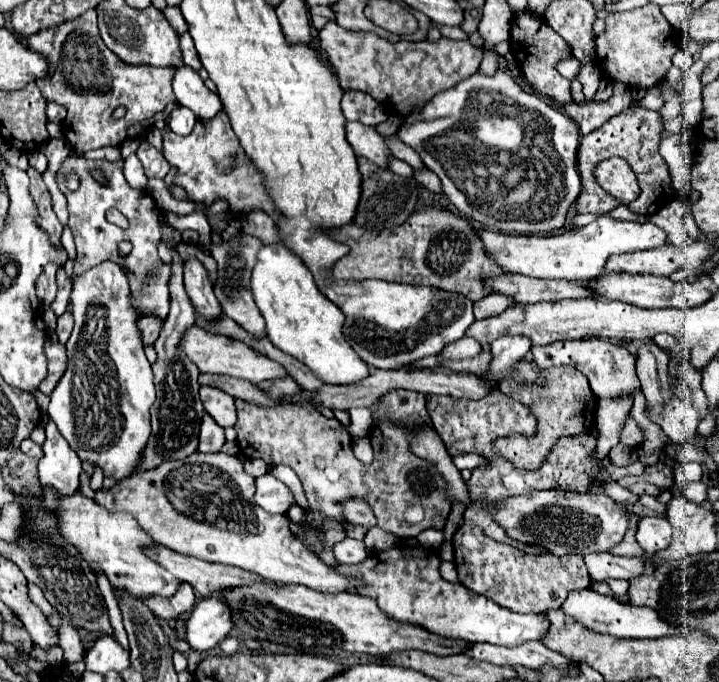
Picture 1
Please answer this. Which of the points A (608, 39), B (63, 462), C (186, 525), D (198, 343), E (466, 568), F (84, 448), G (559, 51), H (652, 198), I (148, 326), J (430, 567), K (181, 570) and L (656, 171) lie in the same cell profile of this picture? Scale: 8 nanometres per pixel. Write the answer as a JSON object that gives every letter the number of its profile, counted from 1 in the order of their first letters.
{"A":1,"B":2,"C":3,"D":4,"E":5,"F":6,"G":7,"H":8,"I":9,"J":10,"K":11,"L":8}

